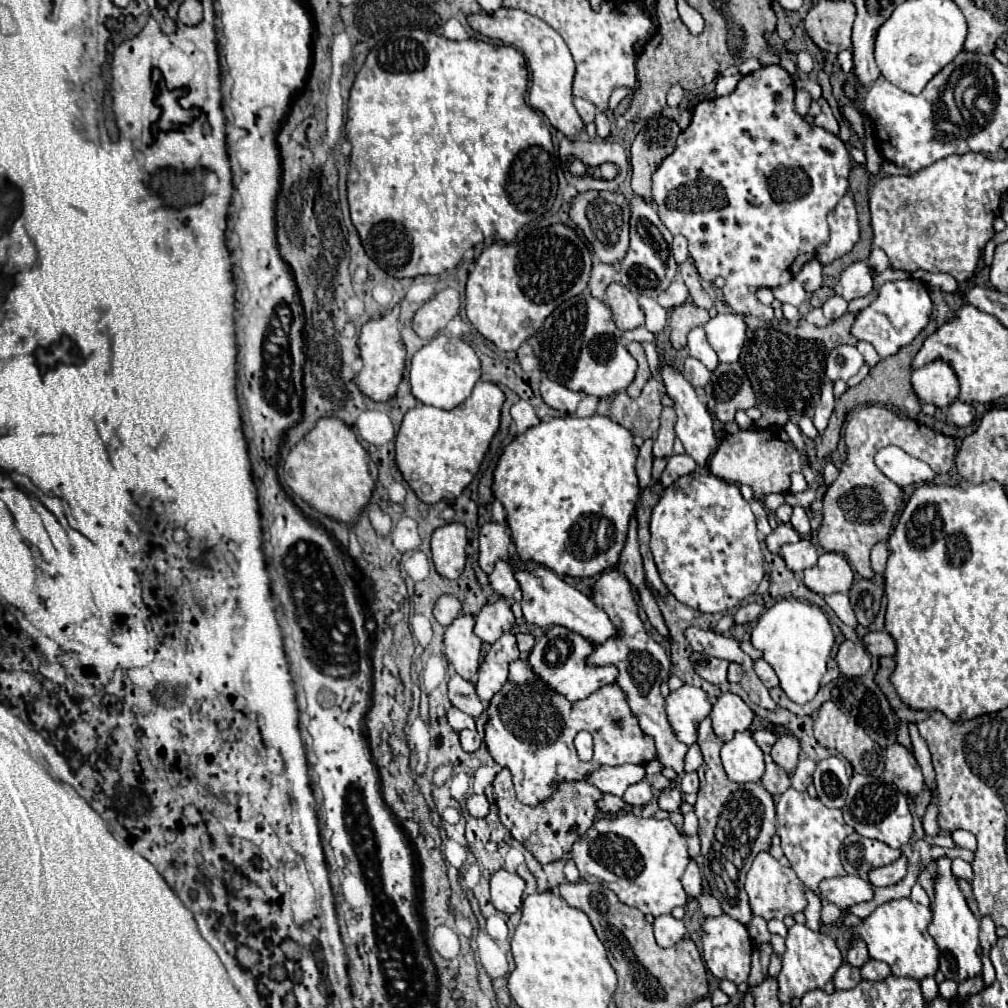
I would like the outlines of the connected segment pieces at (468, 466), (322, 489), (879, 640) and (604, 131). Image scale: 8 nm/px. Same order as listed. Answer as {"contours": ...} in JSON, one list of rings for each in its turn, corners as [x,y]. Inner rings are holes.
{"contours":[[[[478,382],[472,394],[452,410],[420,404],[406,412],[395,436],[396,466],[422,502],[454,500],[472,482],[500,426],[502,404],[504,392],[496,384]]],[[[334,416],[320,418],[312,432],[298,440],[298,444],[288,452],[284,460],[286,484],[310,506],[346,524],[354,524],[360,508],[368,504],[376,478],[378,468],[358,442],[352,428]]],[[[884,630],[880,632],[868,632],[862,638],[862,644],[866,646],[866,650],[872,656],[894,656],[896,654],[896,644],[892,640],[892,636]]],[[[604,112],[596,114],[594,124],[596,124],[596,130],[598,130],[600,138],[608,138],[610,136],[610,120],[608,120],[608,116]]]]}

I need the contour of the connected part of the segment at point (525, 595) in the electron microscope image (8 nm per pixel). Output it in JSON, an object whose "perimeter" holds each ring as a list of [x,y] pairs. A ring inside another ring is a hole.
{"perimeter":[[[510,558],[510,564],[516,568],[514,578],[518,580],[518,584],[522,588],[520,604],[522,604],[524,618],[528,624],[536,624],[540,628],[564,626],[576,634],[582,634],[584,638],[588,638],[592,642],[604,642],[610,636],[618,634],[618,630],[612,626],[608,614],[602,608],[598,608],[586,594],[578,592],[574,586],[570,586],[562,578],[558,578],[552,570],[548,570],[544,566],[518,570],[518,566],[520,566],[518,558]]]}

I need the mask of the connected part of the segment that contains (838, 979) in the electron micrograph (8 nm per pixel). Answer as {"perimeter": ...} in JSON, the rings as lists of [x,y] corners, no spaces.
{"perimeter":[[[844,962],[844,964],[836,970],[832,982],[834,982],[834,988],[836,988],[836,990],[850,990],[850,988],[854,988],[856,984],[862,982],[860,968],[854,968],[854,966],[850,966],[848,962]]]}

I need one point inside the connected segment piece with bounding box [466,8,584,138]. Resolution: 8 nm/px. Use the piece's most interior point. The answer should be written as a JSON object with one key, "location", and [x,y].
{"location":[552,67]}

